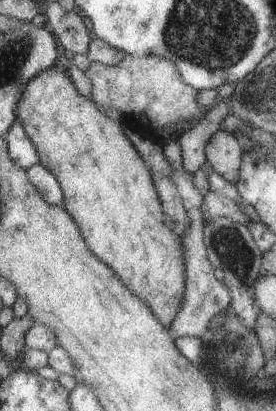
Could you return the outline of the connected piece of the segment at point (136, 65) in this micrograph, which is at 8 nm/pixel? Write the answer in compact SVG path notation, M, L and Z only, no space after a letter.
M155 54L143 58L125 55L115 66L93 62L85 70L85 76L92 85L91 96L97 105L116 109L122 123L128 124L142 136L154 136L154 142L162 146L166 142L159 130L164 126L181 122L191 130L209 112L197 100L199 91L183 80L179 70L167 58Z

